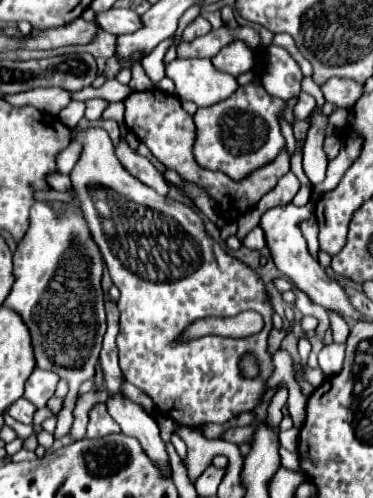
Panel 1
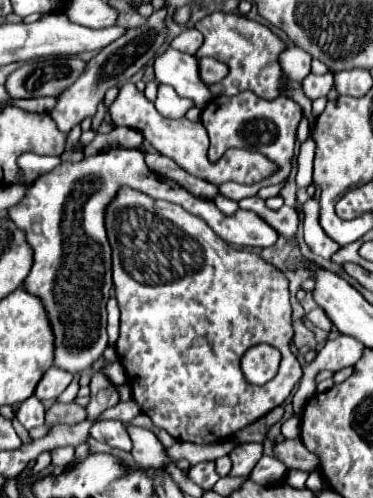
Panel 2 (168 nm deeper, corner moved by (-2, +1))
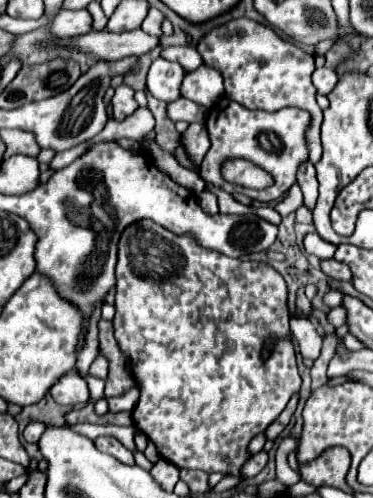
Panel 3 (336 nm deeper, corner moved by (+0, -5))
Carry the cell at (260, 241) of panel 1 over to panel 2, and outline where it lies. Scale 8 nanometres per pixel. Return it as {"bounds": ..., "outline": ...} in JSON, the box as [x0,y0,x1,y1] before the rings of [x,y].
{"bounds":[9,148,279,374],"outline":[[[111,148],[105,152],[99,152],[91,158],[83,158],[81,162],[75,164],[61,164],[55,170],[51,170],[49,174],[41,176],[37,182],[33,182],[33,186],[29,188],[29,194],[17,202],[15,206],[11,206],[9,214],[11,220],[19,226],[19,230],[25,232],[27,244],[33,250],[33,268],[29,272],[29,276],[23,282],[23,288],[31,294],[37,294],[37,298],[43,302],[53,336],[55,336],[55,366],[61,370],[67,370],[71,374],[81,374],[85,370],[89,370],[103,354],[103,350],[107,348],[107,310],[105,304],[111,296],[111,248],[107,242],[107,232],[105,232],[105,206],[113,200],[115,192],[119,186],[127,184],[139,192],[149,194],[151,198],[161,198],[161,200],[169,200],[179,204],[181,208],[185,208],[187,212],[203,218],[219,238],[223,238],[229,244],[235,246],[251,246],[251,248],[267,248],[273,246],[279,238],[279,234],[263,220],[259,218],[255,212],[247,212],[247,210],[237,210],[235,216],[225,216],[219,212],[219,208],[209,202],[209,200],[201,200],[193,194],[189,194],[185,188],[181,188],[177,182],[171,180],[171,184],[165,184],[167,180],[161,178],[159,174],[151,172],[141,156],[139,150],[129,150],[129,148]]]}

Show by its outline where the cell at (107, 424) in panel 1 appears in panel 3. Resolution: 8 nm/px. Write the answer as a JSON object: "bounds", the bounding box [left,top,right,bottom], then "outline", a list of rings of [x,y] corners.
{"bounds":[95,436,135,464],"outline":[[[99,436],[99,438],[95,440],[95,446],[97,446],[101,452],[105,452],[105,454],[115,456],[115,458],[117,458],[119,462],[123,462],[123,464],[135,464],[131,450],[127,450],[117,438],[111,438],[111,436]]]}

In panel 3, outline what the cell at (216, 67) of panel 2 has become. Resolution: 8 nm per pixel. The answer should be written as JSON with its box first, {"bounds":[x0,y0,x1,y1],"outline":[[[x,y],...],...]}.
{"bounds":[181,64,223,108],"outline":[[[205,64],[199,66],[195,72],[189,72],[181,82],[181,98],[193,100],[205,108],[211,108],[223,96],[223,76],[215,68],[207,68]]]}

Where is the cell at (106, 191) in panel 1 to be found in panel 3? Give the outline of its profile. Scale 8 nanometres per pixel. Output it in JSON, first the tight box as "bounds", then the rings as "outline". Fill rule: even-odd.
{"bounds":[113,220,301,476],"outline":[[[139,220],[137,224],[131,224],[125,228],[121,242],[119,242],[119,262],[117,262],[117,294],[115,294],[115,308],[117,314],[113,318],[115,324],[115,338],[119,340],[121,350],[131,360],[131,370],[137,386],[141,388],[141,398],[133,410],[133,422],[139,432],[143,432],[159,450],[159,454],[175,464],[177,468],[191,468],[191,470],[203,470],[207,474],[221,472],[223,476],[239,476],[245,460],[249,460],[251,452],[247,450],[253,436],[267,430],[267,426],[283,412],[293,392],[301,386],[301,376],[297,372],[295,364],[295,350],[289,336],[289,308],[287,308],[287,284],[281,278],[277,270],[273,270],[269,264],[253,262],[253,260],[235,260],[229,256],[223,256],[213,250],[201,248],[191,236],[177,238],[175,234],[167,232],[159,224],[153,224],[151,220]],[[265,336],[277,336],[277,348],[271,352],[269,358],[261,358],[261,348],[265,342]]]}

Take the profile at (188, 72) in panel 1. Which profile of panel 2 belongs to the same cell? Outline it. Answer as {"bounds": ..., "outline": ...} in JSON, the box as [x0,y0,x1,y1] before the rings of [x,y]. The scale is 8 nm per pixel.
{"bounds":[155,50,213,108],"outline":[[[165,50],[155,58],[155,78],[161,84],[169,84],[183,98],[195,102],[197,108],[207,106],[213,98],[207,84],[203,84],[199,76],[199,60],[191,54],[183,54],[177,50]]]}

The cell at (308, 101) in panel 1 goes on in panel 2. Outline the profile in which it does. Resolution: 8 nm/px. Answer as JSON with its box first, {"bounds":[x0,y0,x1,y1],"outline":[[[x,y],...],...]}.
{"bounds":[303,74,333,100],"outline":[[[309,74],[305,80],[303,80],[303,92],[307,94],[307,98],[311,100],[317,100],[321,96],[327,96],[329,90],[333,88],[333,74],[323,74],[323,76],[315,76],[315,74]]]}

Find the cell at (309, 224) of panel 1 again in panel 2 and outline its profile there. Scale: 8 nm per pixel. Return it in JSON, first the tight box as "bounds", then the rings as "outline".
{"bounds":[296,124,315,188],"outline":[[[315,124],[310,127],[309,137],[300,146],[300,152],[297,158],[298,171],[296,175],[297,188],[305,187],[306,184],[312,183],[313,160],[315,155],[315,143],[311,135]]]}

